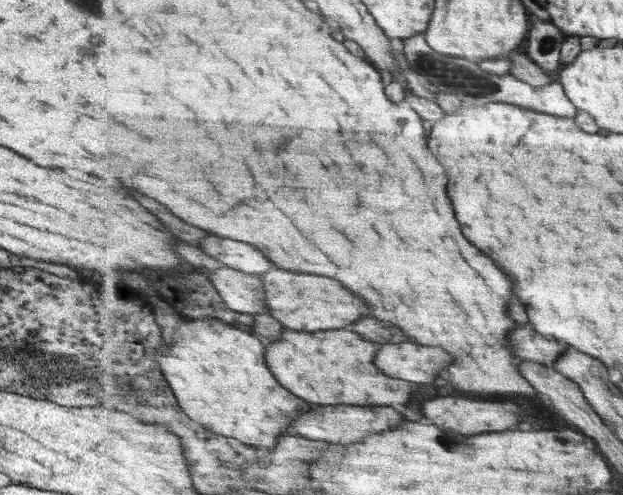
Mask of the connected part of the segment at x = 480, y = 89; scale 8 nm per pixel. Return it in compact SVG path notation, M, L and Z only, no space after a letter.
M425 34L404 39L404 53L413 72L421 74L428 83L433 83L442 91L455 90L466 104L487 104L491 102L502 102L516 104L529 110L553 114L563 118L576 118L578 107L567 96L566 90L561 82L555 79L551 84L545 86L533 86L531 83L523 82L512 74L496 75L487 73L477 66L477 63L467 58L452 57L437 53L427 42Z

